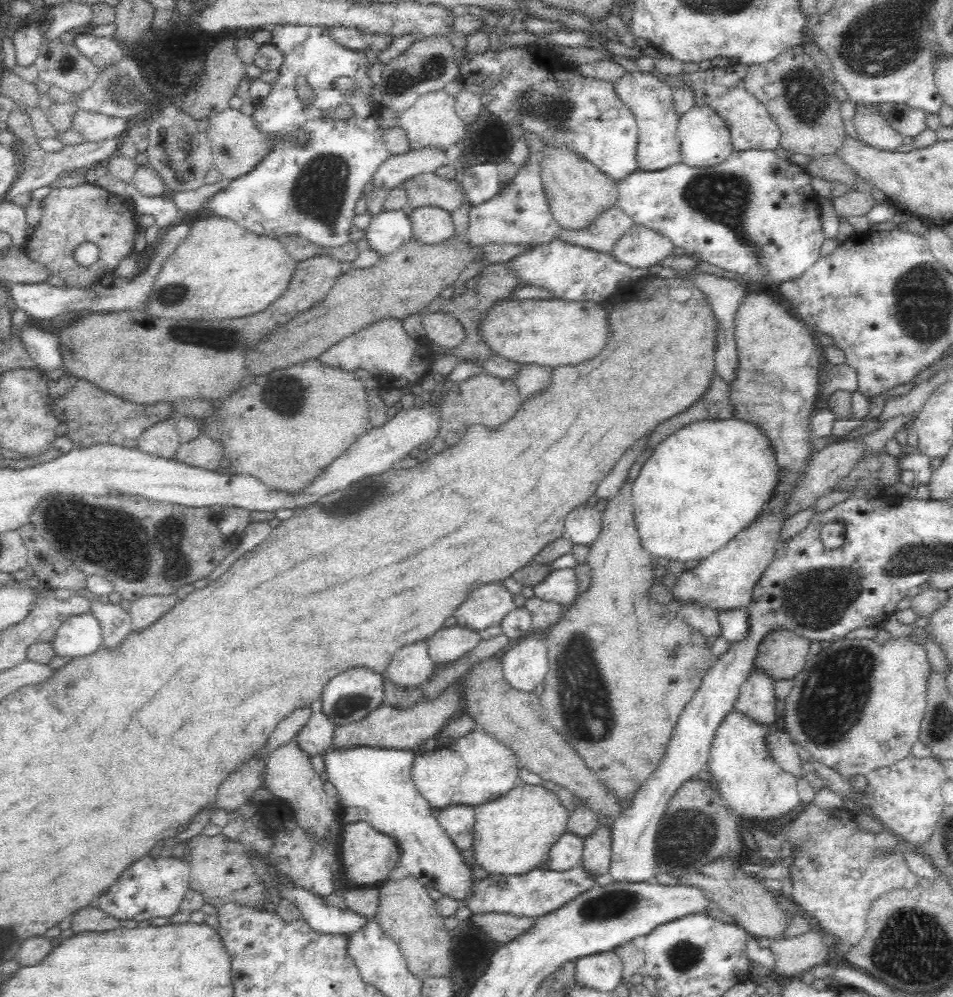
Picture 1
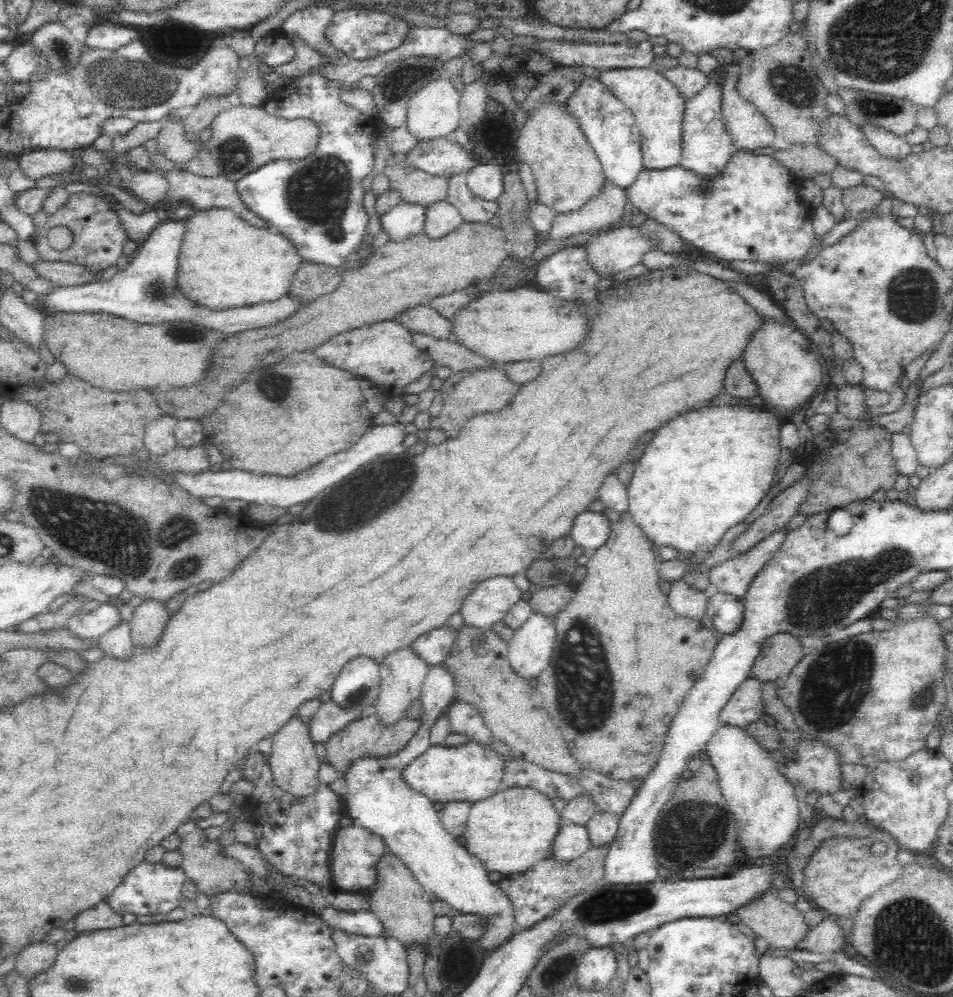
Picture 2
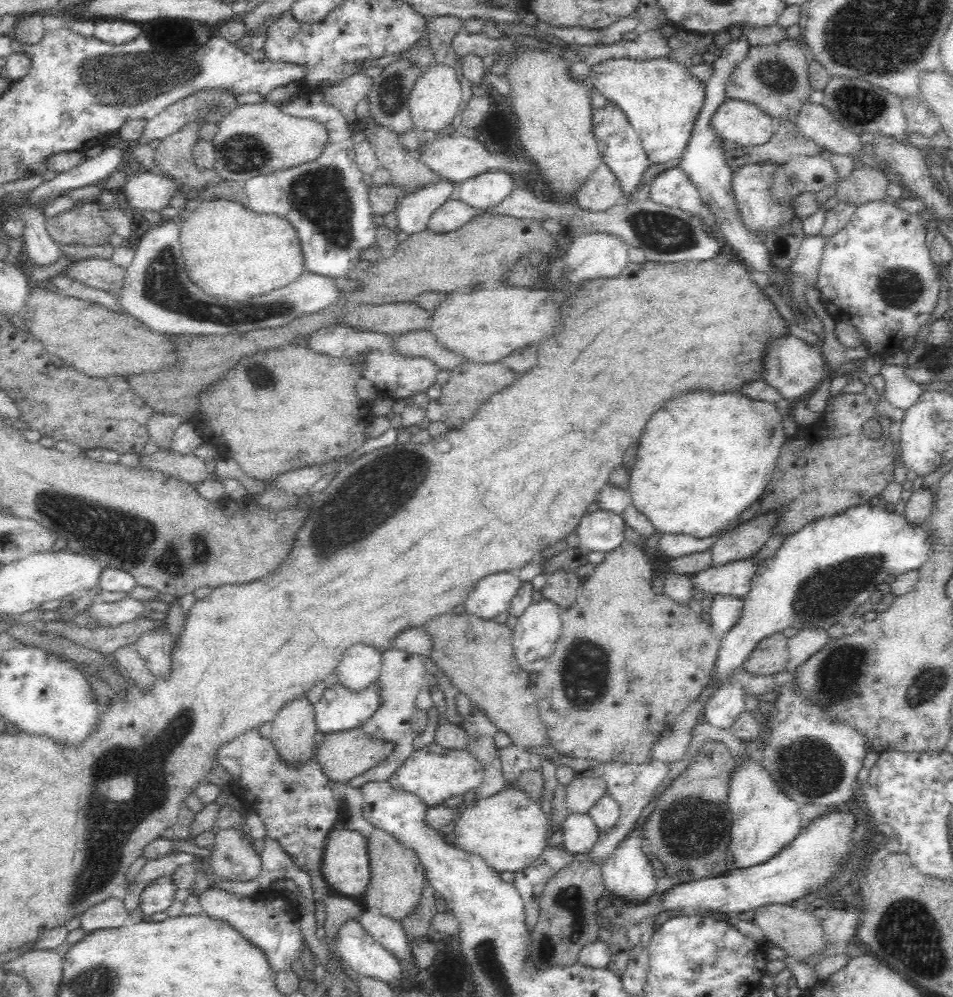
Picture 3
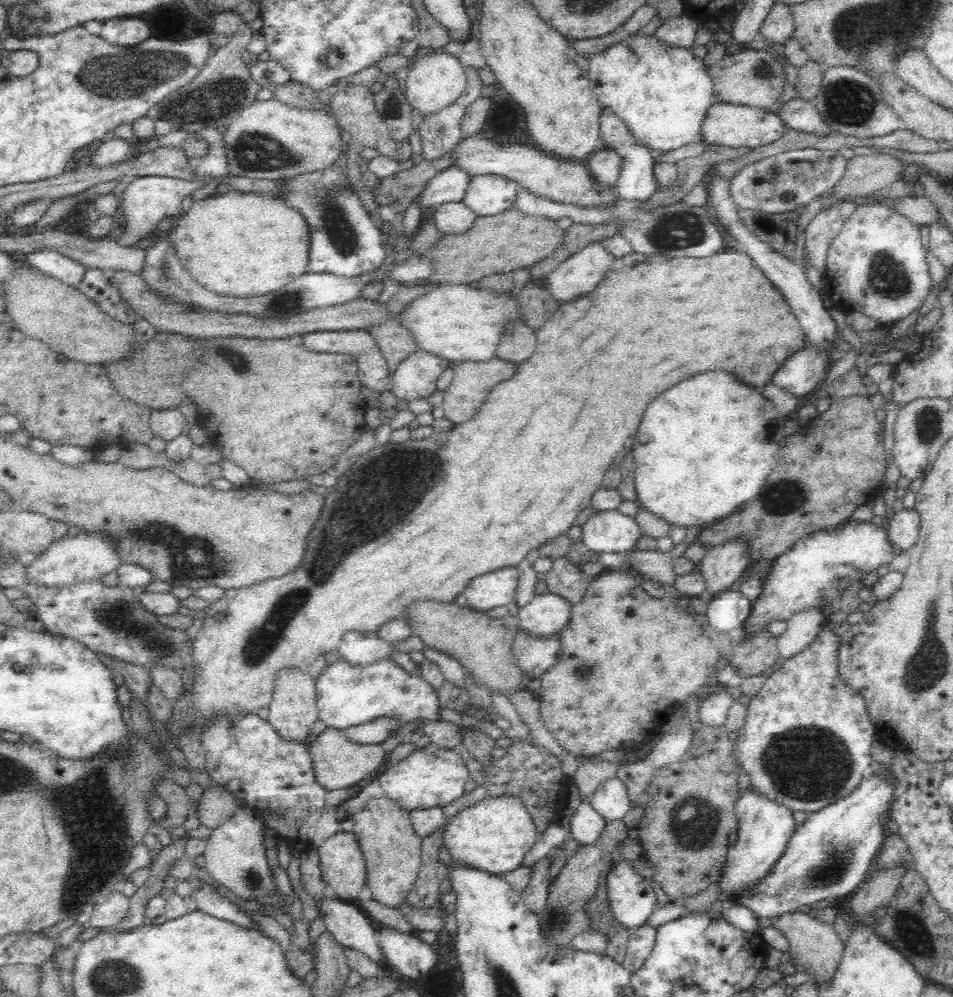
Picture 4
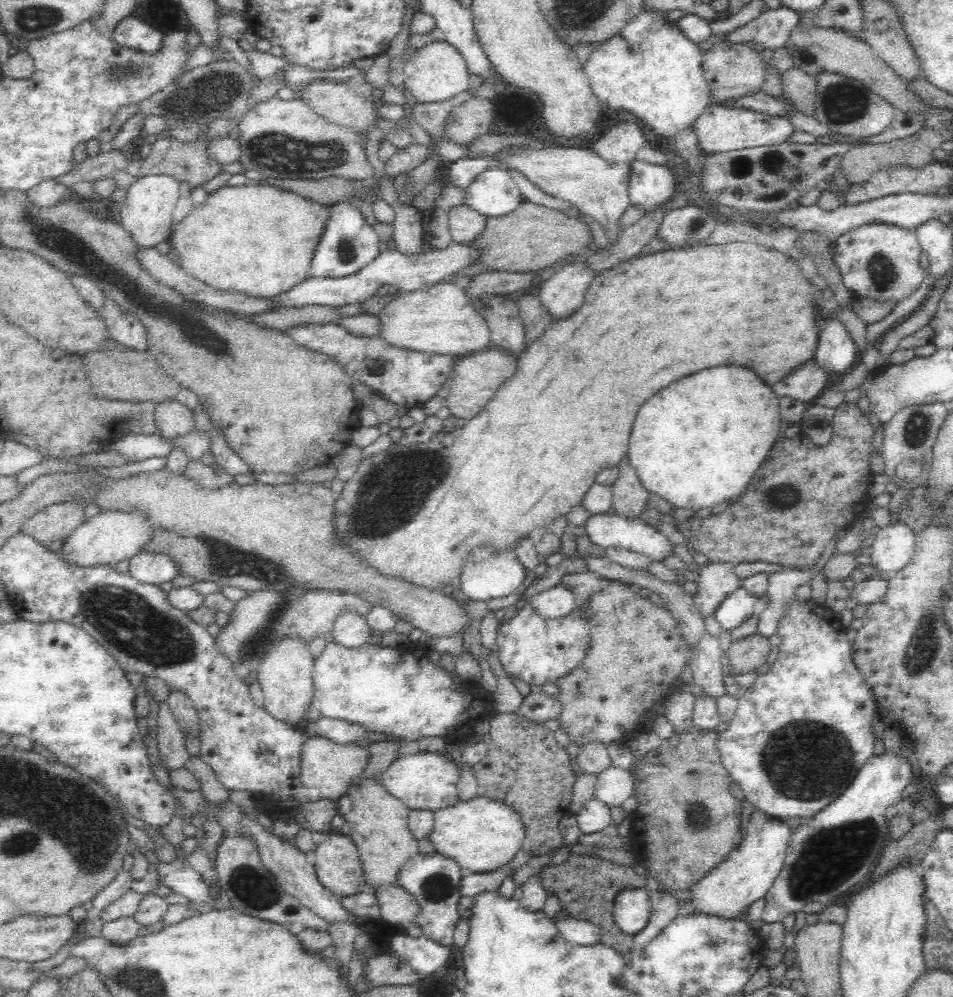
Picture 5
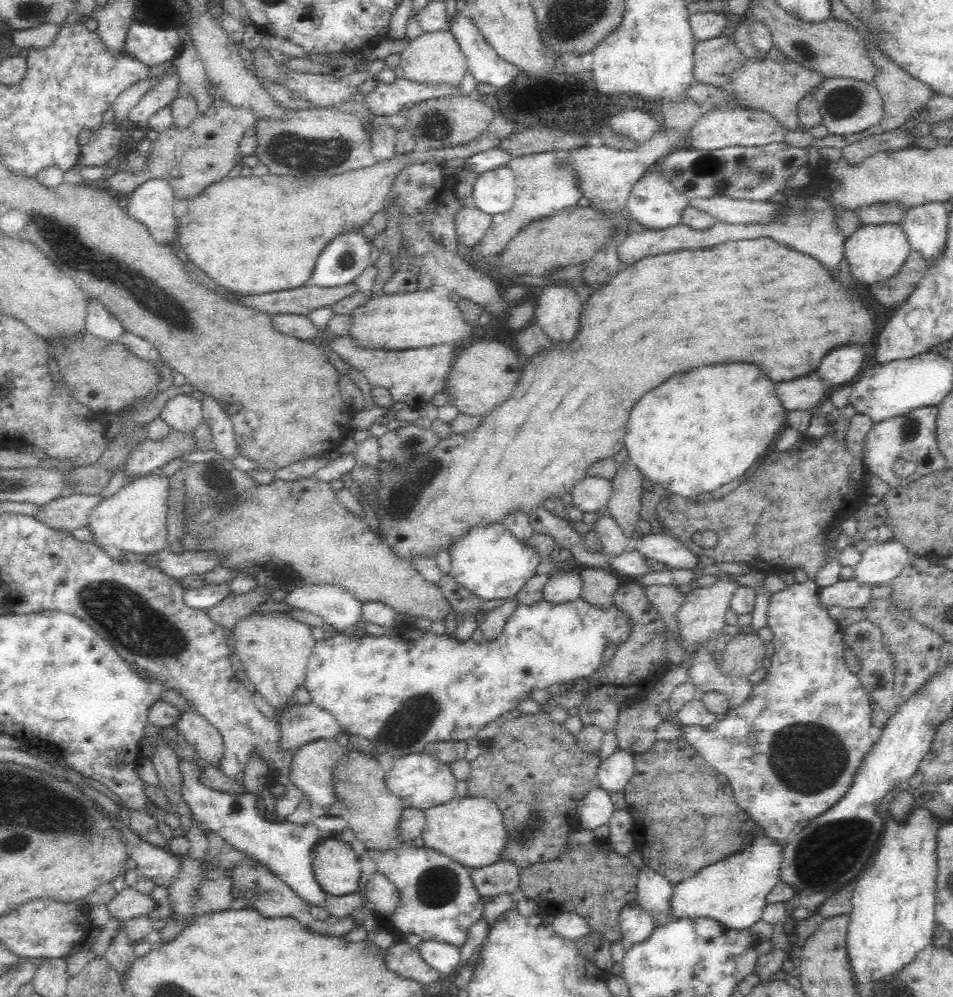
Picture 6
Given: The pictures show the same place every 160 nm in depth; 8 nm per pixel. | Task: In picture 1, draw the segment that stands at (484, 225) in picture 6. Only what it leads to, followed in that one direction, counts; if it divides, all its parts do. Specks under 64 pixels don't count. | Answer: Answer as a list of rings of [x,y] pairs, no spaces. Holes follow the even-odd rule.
[[[433,206],[405,208],[413,220],[413,237],[423,244],[440,244],[455,234],[450,211]]]

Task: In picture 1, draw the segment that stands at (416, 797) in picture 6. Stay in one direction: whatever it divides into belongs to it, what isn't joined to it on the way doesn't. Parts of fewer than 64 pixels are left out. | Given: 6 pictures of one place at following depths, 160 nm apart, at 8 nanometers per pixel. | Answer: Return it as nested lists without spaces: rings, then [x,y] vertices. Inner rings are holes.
[[[480,728],[468,734],[468,736],[456,739],[454,746],[454,749],[452,747],[439,747],[429,752],[420,749],[413,761],[413,783],[418,792],[426,797],[431,807],[442,809],[455,804],[465,804],[471,807],[484,804],[489,800],[504,796],[506,792],[519,783],[518,771],[520,767],[514,753],[488,734],[485,734]]]

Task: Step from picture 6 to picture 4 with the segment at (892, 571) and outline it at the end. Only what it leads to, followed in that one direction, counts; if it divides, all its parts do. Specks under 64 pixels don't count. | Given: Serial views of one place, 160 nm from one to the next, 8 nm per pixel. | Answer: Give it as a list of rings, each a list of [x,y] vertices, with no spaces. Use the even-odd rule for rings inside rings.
[[[914,508],[894,513],[891,519],[885,521],[886,540],[893,556],[908,555],[908,550],[916,544],[920,521]]]

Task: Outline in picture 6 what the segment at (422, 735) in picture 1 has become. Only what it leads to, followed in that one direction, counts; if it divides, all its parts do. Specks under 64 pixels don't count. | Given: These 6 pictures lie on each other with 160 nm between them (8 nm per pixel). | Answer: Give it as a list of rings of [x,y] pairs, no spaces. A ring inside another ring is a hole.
[[[322,738],[297,748],[291,754],[292,762],[287,778],[298,790],[302,790],[304,798],[318,813],[328,811],[328,806],[337,800],[331,785],[332,770],[334,770],[334,764],[342,758],[343,750],[344,747],[340,746],[335,739]]]

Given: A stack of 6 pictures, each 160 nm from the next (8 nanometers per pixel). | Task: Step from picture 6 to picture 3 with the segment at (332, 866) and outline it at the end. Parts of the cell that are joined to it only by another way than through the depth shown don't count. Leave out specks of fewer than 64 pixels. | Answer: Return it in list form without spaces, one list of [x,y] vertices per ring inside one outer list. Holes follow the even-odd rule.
[[[349,829],[334,830],[328,834],[324,844],[319,866],[323,879],[343,896],[360,896],[366,892],[369,878],[370,865],[366,850],[365,834]]]

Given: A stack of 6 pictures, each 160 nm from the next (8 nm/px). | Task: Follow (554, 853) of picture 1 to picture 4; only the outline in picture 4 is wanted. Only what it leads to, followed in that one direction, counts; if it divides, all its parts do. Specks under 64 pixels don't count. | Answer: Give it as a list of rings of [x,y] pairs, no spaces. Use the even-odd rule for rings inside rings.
[[[589,800],[581,801],[569,822],[572,838],[585,845],[592,844],[598,840],[607,823],[600,811],[596,811],[592,807]]]

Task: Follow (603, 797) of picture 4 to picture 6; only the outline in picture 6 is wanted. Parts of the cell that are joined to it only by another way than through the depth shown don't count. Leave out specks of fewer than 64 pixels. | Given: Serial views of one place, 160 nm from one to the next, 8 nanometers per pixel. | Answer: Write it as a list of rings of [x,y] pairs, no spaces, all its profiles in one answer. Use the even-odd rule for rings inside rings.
[[[618,749],[602,760],[597,776],[606,791],[622,791],[635,772],[634,755],[626,749]]]

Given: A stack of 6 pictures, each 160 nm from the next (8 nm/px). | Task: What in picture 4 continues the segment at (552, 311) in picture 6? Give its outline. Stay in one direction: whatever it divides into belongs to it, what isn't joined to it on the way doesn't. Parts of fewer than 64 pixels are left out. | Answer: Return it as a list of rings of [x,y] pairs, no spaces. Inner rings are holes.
[[[600,242],[590,244],[545,276],[546,290],[559,304],[582,299],[598,287],[614,259]]]

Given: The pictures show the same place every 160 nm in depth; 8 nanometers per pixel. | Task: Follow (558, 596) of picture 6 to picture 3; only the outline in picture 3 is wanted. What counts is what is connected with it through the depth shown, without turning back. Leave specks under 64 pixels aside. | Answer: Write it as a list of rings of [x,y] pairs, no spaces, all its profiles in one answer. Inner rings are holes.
[[[542,598],[527,606],[524,612],[517,616],[517,623],[513,628],[514,654],[522,670],[538,673],[546,666],[551,648],[561,633],[563,613],[564,608],[556,601]]]

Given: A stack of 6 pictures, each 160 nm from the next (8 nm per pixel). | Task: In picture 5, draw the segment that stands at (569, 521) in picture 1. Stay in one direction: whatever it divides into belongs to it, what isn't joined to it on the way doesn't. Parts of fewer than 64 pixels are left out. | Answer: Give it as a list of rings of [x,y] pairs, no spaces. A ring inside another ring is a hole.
[[[593,514],[584,524],[585,534],[593,543],[604,548],[612,545],[622,545],[631,552],[647,556],[652,561],[662,562],[670,556],[674,556],[674,544],[668,537],[662,535],[656,526],[648,525],[642,518],[626,518],[618,514]]]

